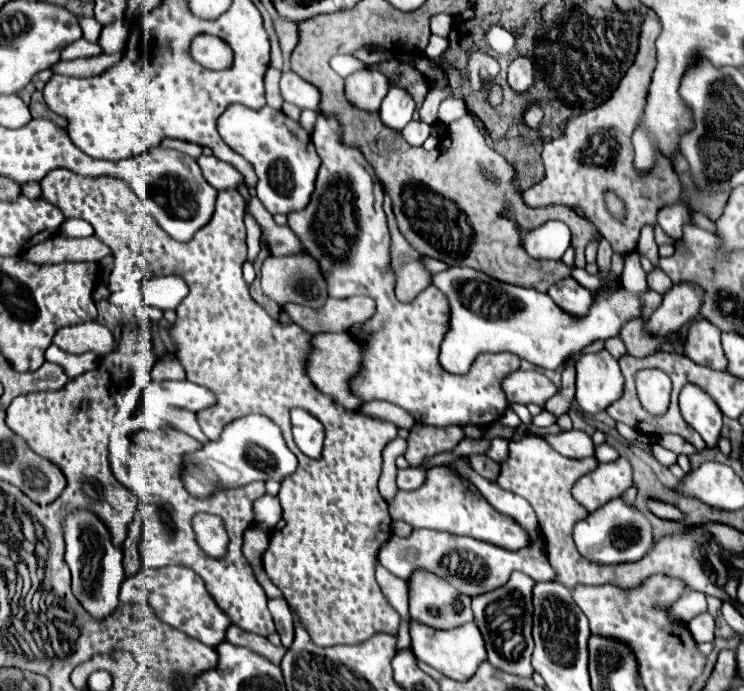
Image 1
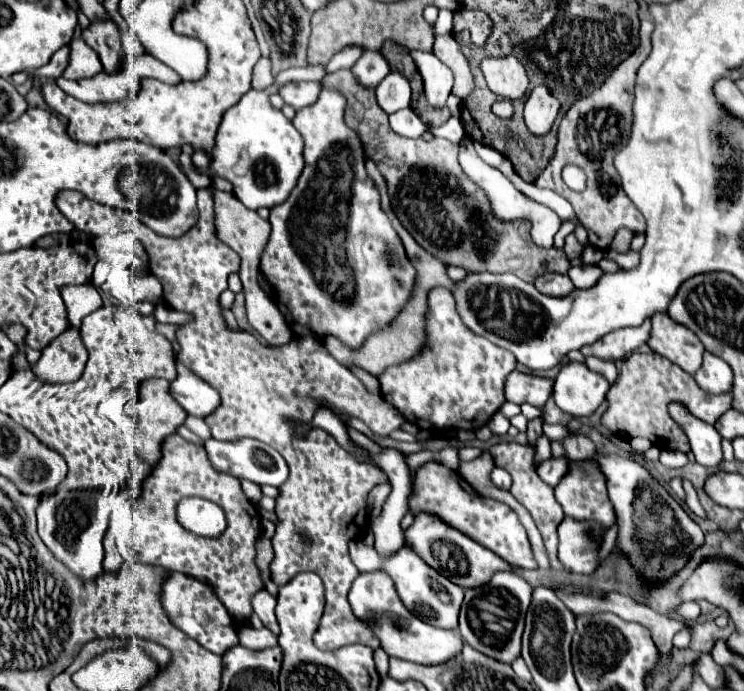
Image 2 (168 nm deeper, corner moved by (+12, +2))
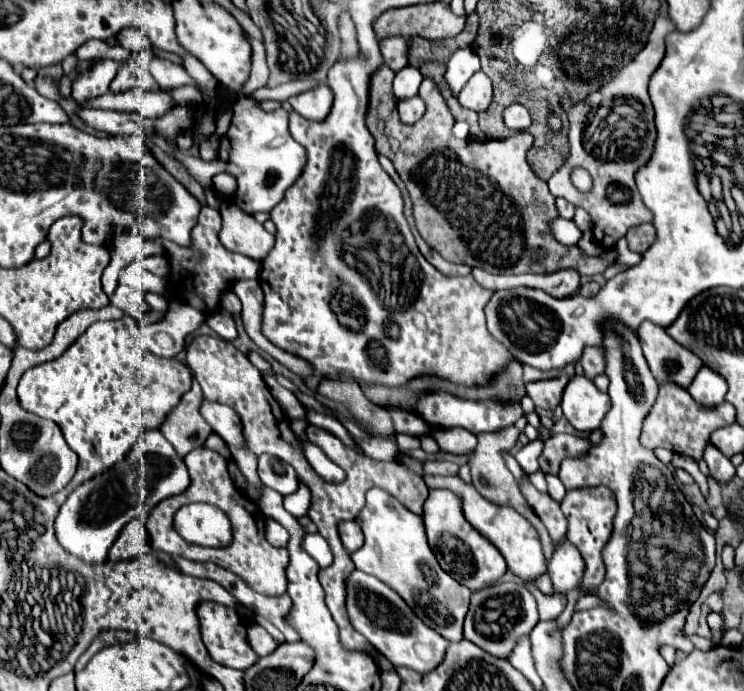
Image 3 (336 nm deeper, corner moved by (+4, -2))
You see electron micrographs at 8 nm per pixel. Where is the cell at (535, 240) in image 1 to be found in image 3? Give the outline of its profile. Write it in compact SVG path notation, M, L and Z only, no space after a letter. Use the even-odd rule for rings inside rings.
M560 217L552 221L552 233L560 243L566 243L566 245L576 245L582 237L582 231L576 227L574 221L560 219Z

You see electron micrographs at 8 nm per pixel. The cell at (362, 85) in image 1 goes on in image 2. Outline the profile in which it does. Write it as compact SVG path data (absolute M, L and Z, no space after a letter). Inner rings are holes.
M364 51L364 55L356 61L350 71L360 85L376 87L390 73L390 67L378 51Z

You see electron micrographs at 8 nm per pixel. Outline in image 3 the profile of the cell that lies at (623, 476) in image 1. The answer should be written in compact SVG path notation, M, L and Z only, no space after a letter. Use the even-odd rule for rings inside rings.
M602 485L600 487L580 487L580 489L566 491L566 497L560 503L560 509L562 509L562 513L568 521L564 541L572 543L580 551L580 555L586 563L584 577L578 583L578 589L588 593L590 589L596 589L604 579L602 549L604 549L604 545L608 543L608 539L612 535L612 519L616 515L616 499L614 499L614 493L608 487L602 487Z

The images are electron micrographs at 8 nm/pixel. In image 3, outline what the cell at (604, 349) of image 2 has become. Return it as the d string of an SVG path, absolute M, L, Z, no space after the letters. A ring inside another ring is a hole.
M586 347L582 351L580 357L580 365L584 369L584 377L586 379L594 379L596 375L604 373L604 353L600 351L600 347Z

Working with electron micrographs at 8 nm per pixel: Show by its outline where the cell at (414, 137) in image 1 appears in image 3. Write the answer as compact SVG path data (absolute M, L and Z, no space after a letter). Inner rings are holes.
M414 95L412 99L402 99L398 101L398 113L400 113L400 119L404 123L416 123L418 119L422 119L424 115L424 101L420 99L420 95Z

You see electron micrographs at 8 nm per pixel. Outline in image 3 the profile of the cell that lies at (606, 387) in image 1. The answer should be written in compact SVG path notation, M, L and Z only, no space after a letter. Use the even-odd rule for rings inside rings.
M576 375L566 385L560 407L576 431L596 431L610 411L610 399L608 393L600 393L592 381Z

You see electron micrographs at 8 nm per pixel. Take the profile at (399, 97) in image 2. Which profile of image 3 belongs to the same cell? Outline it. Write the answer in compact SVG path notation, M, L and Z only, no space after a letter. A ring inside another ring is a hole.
M404 67L396 73L394 79L394 93L398 99L406 99L406 97L414 97L418 93L418 87L422 83L422 75L418 67Z

